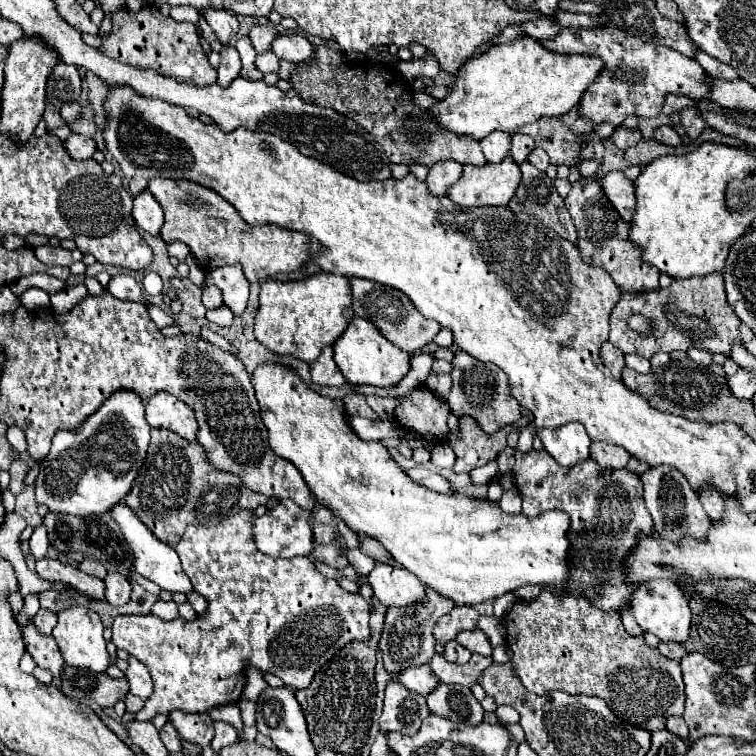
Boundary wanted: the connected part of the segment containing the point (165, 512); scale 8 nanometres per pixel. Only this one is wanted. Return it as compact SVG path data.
M152 429L146 461L126 497L126 505L134 509L136 517L160 541L172 547L176 547L190 523L212 525L212 519L218 523L244 509L256 509L258 505L266 503L268 499L260 493L248 491L240 477L214 469L196 441L190 443L166 429Z

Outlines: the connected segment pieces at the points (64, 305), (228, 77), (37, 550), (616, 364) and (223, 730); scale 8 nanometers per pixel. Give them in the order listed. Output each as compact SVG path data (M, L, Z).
M74 285L74 287L66 287L62 291L56 291L50 295L52 301L52 309L58 313L66 313L70 311L76 303L80 303L84 297L88 295L84 285Z
M226 45L220 51L220 57L222 57L222 61L220 61L220 67L218 67L218 85L226 87L238 77L242 63L240 63L240 55L238 55L236 47Z
M40 525L40 527L36 527L36 529L32 531L28 543L30 543L30 551L32 551L32 555L34 555L36 559L42 559L42 557L46 555L50 543L48 543L48 535L46 535L46 531L44 531L44 525Z
M606 341L606 343L602 345L602 349L600 349L600 359L602 359L602 363L612 371L612 375L614 375L616 379L622 377L624 355L622 355L622 351L616 349L610 341Z
M214 721L214 729L216 729L216 735L212 739L212 745L214 745L216 753L226 745L236 743L236 729L232 725L228 725L224 721Z

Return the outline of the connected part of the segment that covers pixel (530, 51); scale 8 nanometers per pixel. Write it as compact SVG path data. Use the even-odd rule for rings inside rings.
M522 37L512 43L500 43L490 47L482 57L474 57L474 61L466 61L456 73L456 81L448 89L448 95L432 105L430 115L456 137L472 137L480 141L492 131L508 131L514 133L518 127L538 121L540 117L560 117L568 113L582 97L586 87L596 79L602 71L602 59L586 57L586 55L560 55L544 49L538 39Z

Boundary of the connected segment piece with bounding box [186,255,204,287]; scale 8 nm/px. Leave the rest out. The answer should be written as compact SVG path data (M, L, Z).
M188 255L188 259L186 259L186 263L190 265L190 281L192 283L196 283L198 287L204 283L204 271L194 263L194 259L192 259L192 255Z

